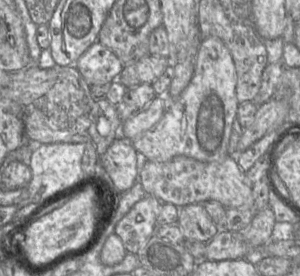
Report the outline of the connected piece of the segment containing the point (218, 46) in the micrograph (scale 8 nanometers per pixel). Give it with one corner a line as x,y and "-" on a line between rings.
216,36
202,39
196,58
195,72
189,85
178,98
170,101
163,117
154,127
136,139
130,140
134,148
148,161
153,162
167,162
181,155
207,163
224,160
229,156
228,145
240,104
236,96
236,84
236,69
227,46

